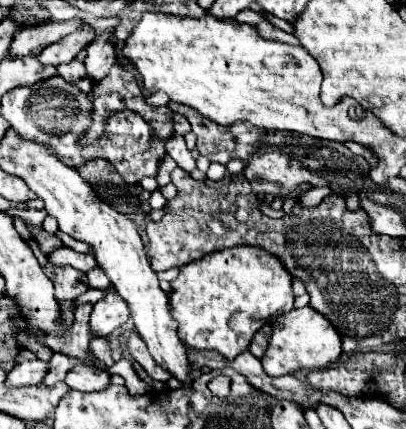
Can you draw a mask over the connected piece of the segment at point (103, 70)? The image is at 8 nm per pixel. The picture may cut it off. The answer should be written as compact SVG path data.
M105 32L101 38L93 40L87 46L87 56L85 56L85 68L93 80L93 84L97 84L99 80L103 80L109 74L109 68L115 64L115 48L111 44L111 32Z

